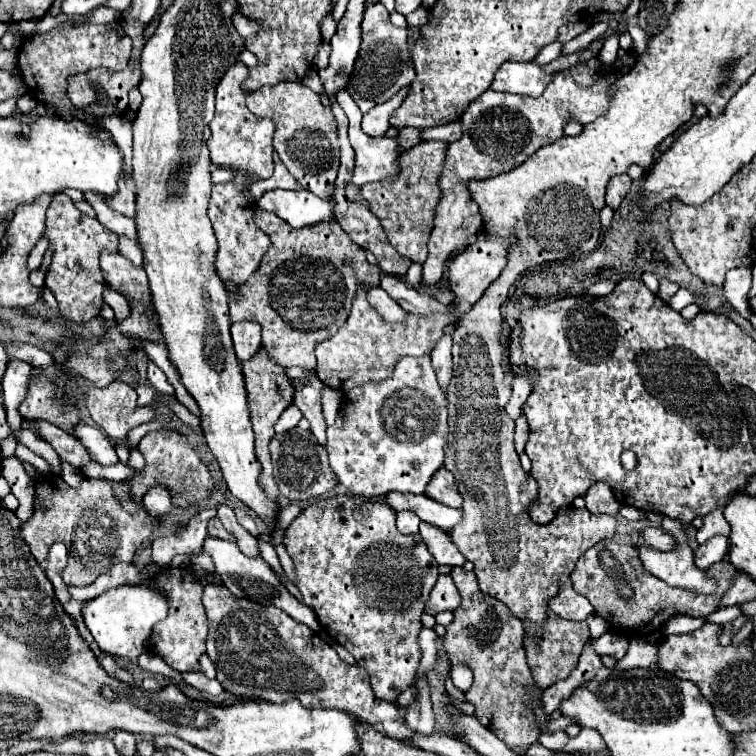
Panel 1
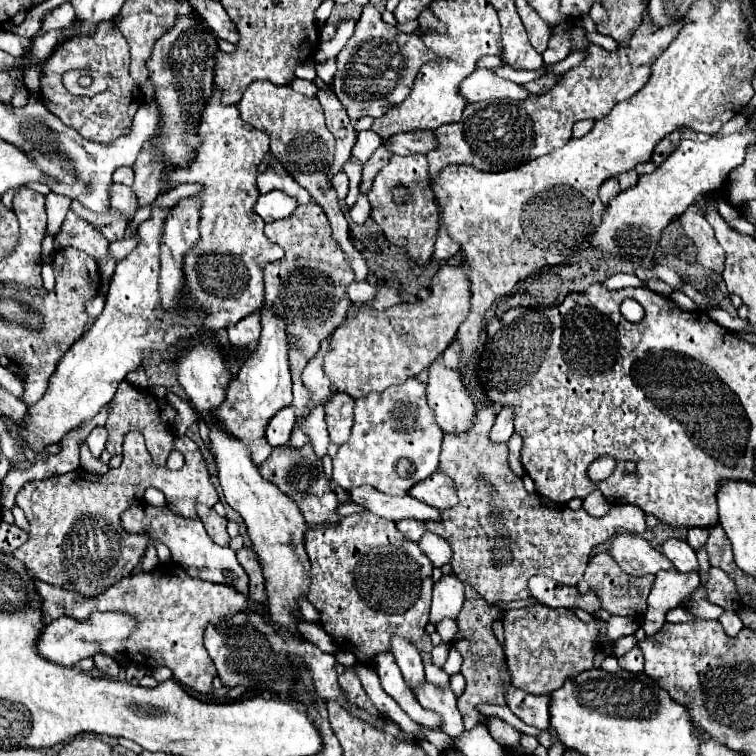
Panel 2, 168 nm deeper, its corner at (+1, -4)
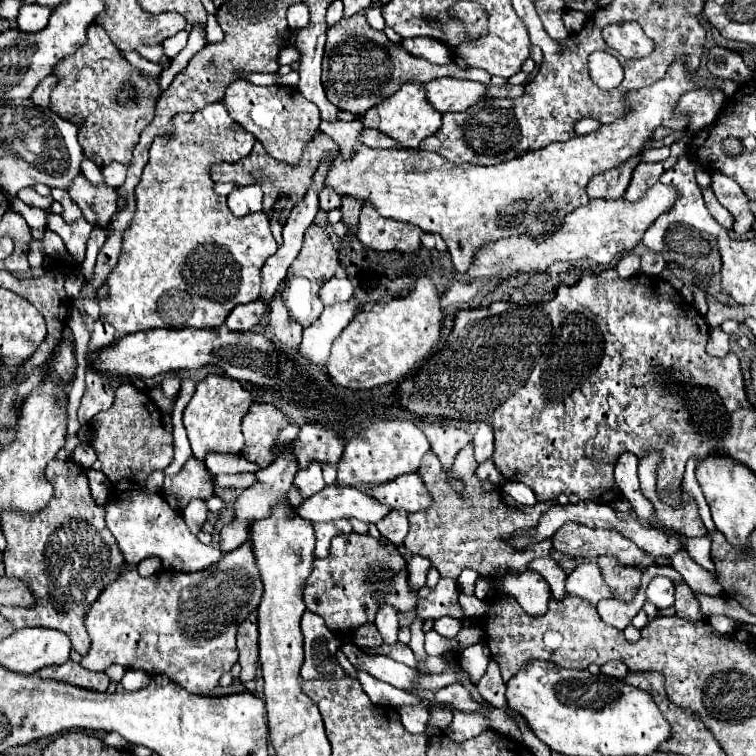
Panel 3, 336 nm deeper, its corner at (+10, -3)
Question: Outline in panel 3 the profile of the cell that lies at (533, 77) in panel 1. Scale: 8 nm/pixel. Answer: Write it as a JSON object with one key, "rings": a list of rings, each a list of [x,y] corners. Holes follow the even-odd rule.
{"rings":[[[441,77],[425,85],[429,103],[437,107],[437,111],[465,111],[467,107],[487,99],[487,85],[469,79]]]}

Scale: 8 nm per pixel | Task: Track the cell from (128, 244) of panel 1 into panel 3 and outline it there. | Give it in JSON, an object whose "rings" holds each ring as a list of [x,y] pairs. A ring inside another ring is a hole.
{"rings":[[[85,159],[85,161],[81,163],[81,171],[83,171],[83,175],[85,175],[93,185],[101,185],[101,183],[105,183],[105,181],[103,181],[103,173],[101,173],[101,169],[99,169],[93,161],[89,161],[89,159]]]}

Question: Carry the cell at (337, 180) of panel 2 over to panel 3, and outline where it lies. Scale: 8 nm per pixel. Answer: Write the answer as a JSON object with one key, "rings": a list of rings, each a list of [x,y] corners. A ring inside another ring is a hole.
{"rings":[[[325,187],[325,189],[319,193],[319,203],[321,203],[321,209],[335,209],[335,207],[341,205],[341,195],[335,193],[335,189]]]}

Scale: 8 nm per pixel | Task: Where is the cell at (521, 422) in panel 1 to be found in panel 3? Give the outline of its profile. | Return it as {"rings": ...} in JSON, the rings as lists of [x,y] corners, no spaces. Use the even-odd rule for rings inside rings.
{"rings":[[[487,459],[487,461],[479,463],[479,467],[477,467],[477,477],[481,477],[481,479],[491,479],[493,483],[499,483],[499,485],[503,485],[503,483],[507,481],[507,479],[503,477],[503,473],[495,467],[493,459]]]}

